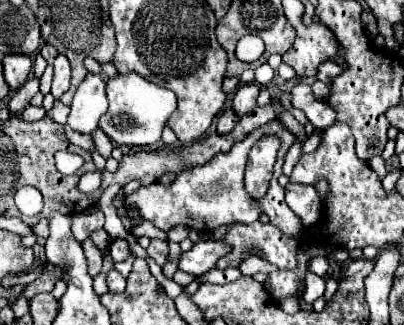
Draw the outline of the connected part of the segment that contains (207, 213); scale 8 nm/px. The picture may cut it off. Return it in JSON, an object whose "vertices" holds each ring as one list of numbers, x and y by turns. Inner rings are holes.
{"vertices":[[269,121,263,127,255,129,249,137,245,137,241,143,235,143,233,149,229,149,227,153,219,153,215,155,207,165,203,167,191,167,185,169,183,173,179,173,173,181,173,185,163,187,161,183,149,185,149,187,141,187,137,189,127,201,125,207,135,207,139,209,139,215,143,219,153,221,161,231,169,231,173,225,187,225,189,229,195,231,213,231,221,225,231,225,231,223,251,223,257,221,261,213,269,215,269,221,279,227,283,233,287,235,297,235,303,231,301,219,287,207,285,203,285,195,283,195,283,187,277,183,277,177,281,175,281,165,283,165,283,157,287,153,287,149,291,147,291,143,295,141,295,137,279,123,279,121],[265,135,275,135,281,139,281,149,277,153,277,163,275,163,275,175,271,179,271,185,265,193,265,197,261,201,253,201,245,189,243,189,243,173,245,173,245,161,249,155,249,149]]}

